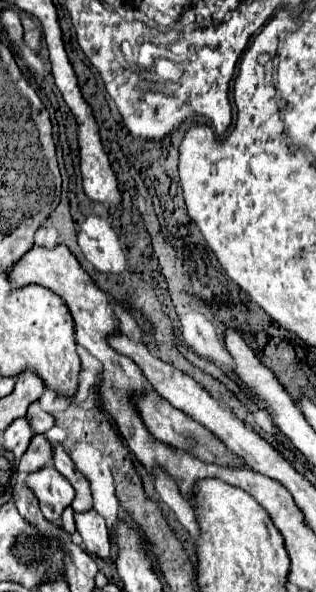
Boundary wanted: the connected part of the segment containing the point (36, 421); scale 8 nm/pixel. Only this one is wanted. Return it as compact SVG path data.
M33 402L33 404L29 406L25 418L29 420L29 426L31 426L31 430L33 430L35 434L45 434L45 432L55 424L55 418L53 418L51 414L43 412L41 406L39 406L39 402Z

